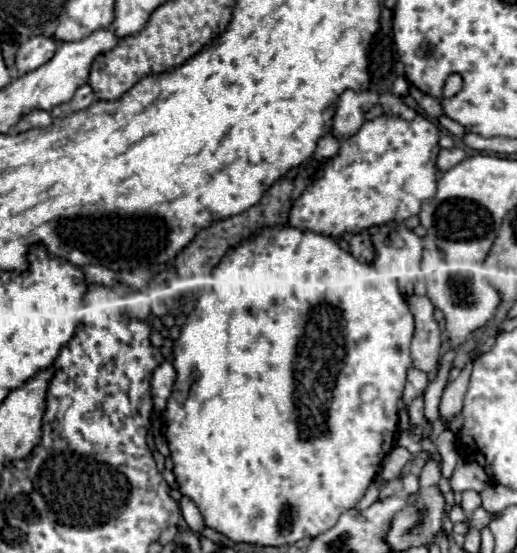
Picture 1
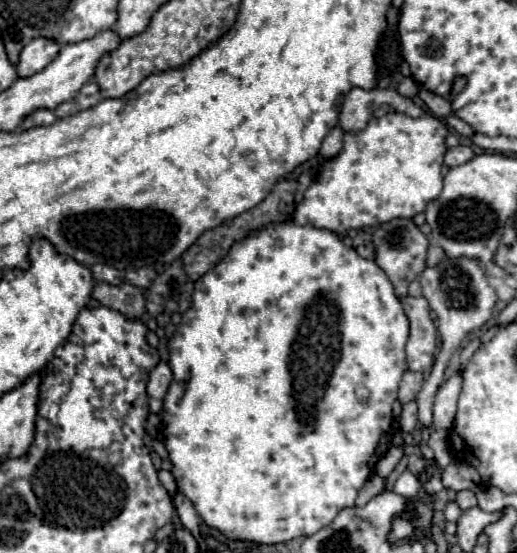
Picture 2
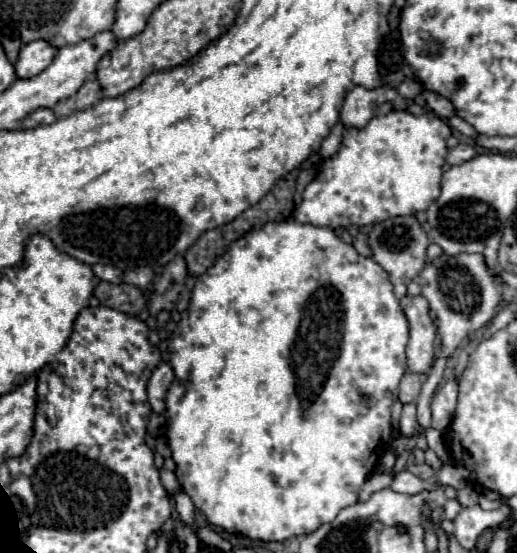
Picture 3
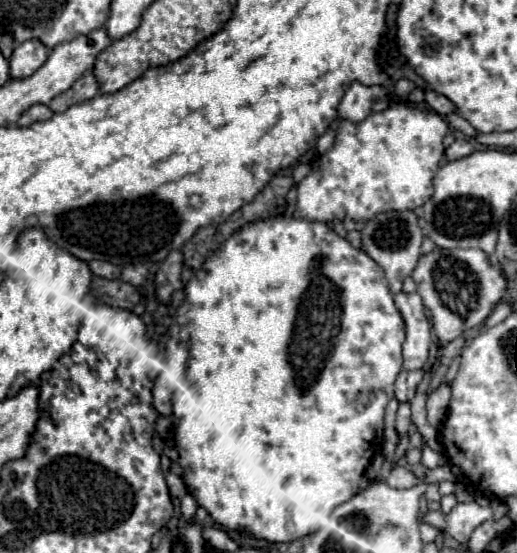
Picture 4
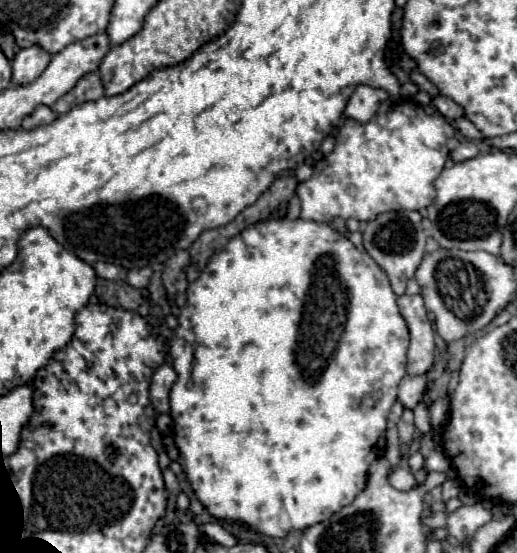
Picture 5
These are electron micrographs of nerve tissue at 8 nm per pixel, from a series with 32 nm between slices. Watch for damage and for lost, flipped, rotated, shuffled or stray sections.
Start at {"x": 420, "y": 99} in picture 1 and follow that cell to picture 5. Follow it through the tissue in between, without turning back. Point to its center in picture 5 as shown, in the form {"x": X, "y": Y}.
{"x": 446, "y": 105}

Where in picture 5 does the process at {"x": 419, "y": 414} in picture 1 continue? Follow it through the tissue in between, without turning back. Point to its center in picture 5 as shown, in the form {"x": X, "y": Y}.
{"x": 407, "y": 429}

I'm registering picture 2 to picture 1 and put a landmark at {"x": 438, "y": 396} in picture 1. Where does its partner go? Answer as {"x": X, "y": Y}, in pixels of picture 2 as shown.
{"x": 433, "y": 397}

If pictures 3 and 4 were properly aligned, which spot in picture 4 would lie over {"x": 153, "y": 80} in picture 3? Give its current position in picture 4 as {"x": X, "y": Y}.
{"x": 149, "y": 77}

